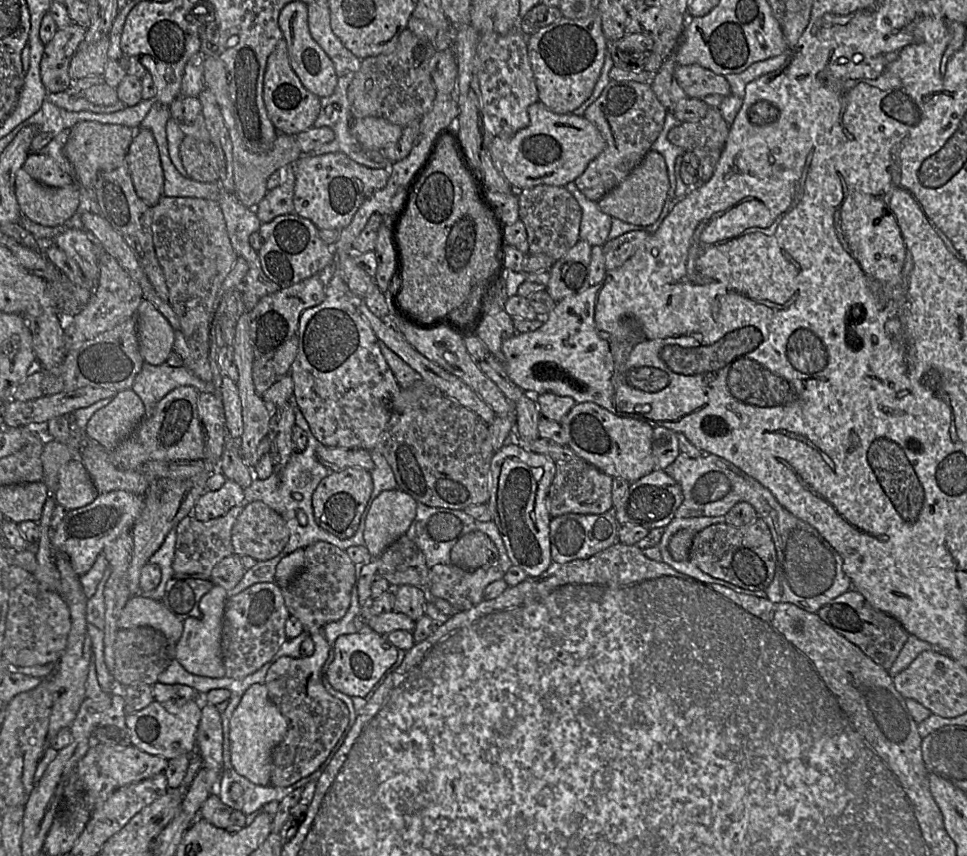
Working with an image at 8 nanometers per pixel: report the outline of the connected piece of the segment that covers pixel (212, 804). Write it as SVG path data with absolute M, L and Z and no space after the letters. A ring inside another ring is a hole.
M211 794L202 804L199 817L227 831L238 831L250 824L259 812L246 817L241 811L225 805L217 795Z

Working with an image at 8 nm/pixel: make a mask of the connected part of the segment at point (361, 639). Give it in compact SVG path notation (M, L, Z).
M367 624L357 633L339 636L332 650L333 660L324 673L328 684L345 695L363 698L369 698L386 676L400 666L406 654L406 651L395 647L386 636L378 634Z

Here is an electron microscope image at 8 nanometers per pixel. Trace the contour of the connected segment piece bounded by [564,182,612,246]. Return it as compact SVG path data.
M574 182L564 186L577 200L582 210L579 237L591 246L603 246L608 240L612 217L602 212L597 202L586 198Z

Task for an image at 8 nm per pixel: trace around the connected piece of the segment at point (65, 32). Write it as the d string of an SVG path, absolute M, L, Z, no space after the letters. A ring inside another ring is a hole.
M70 23L58 29L44 47L40 62L40 77L49 93L70 91L73 80L69 75L70 61L85 40L86 29Z

